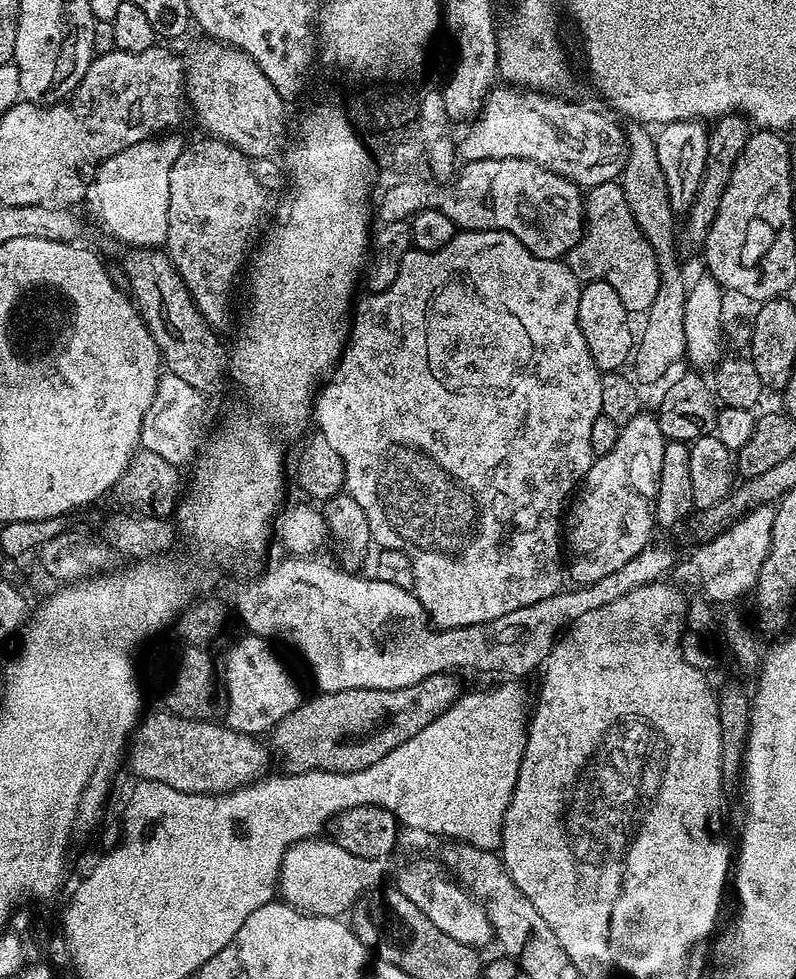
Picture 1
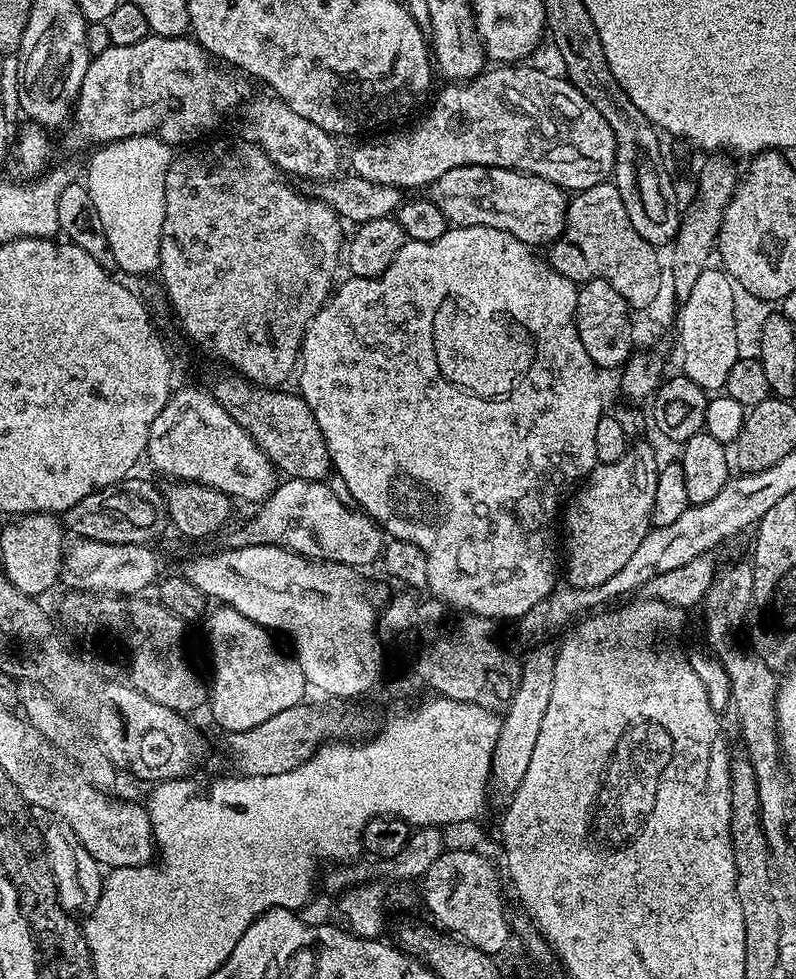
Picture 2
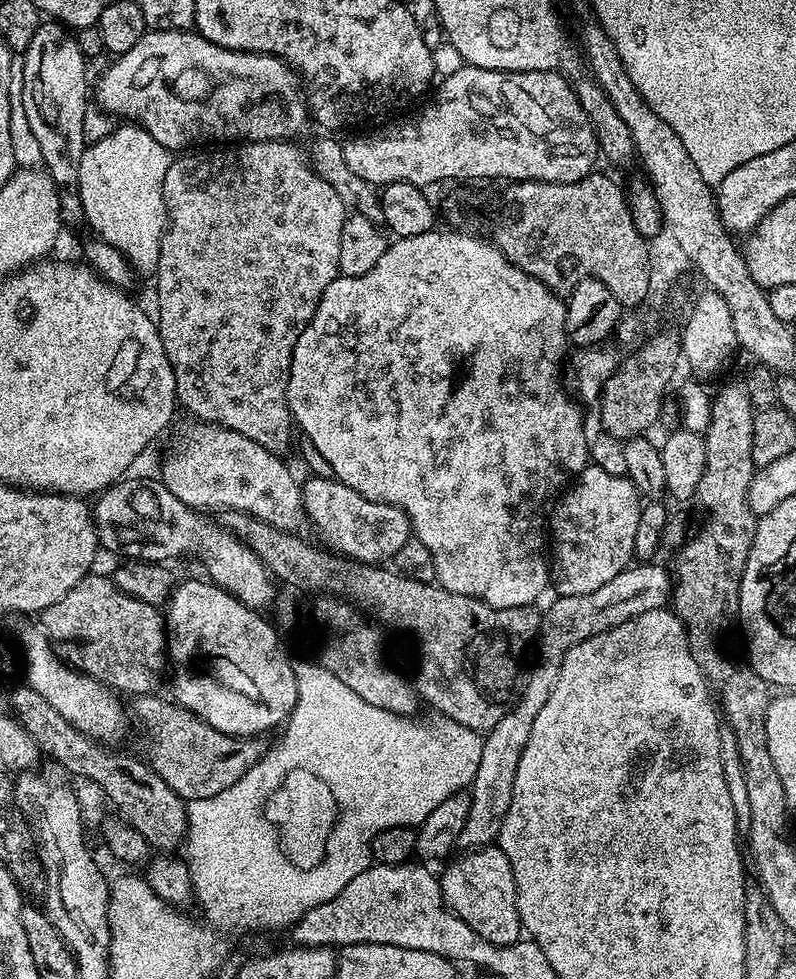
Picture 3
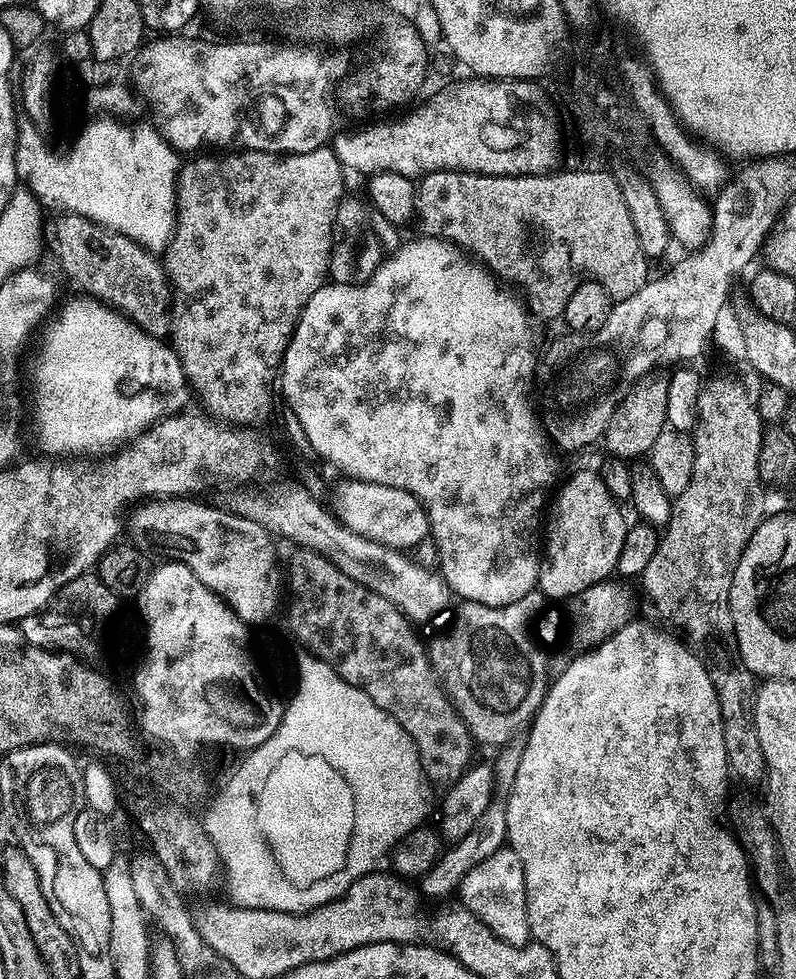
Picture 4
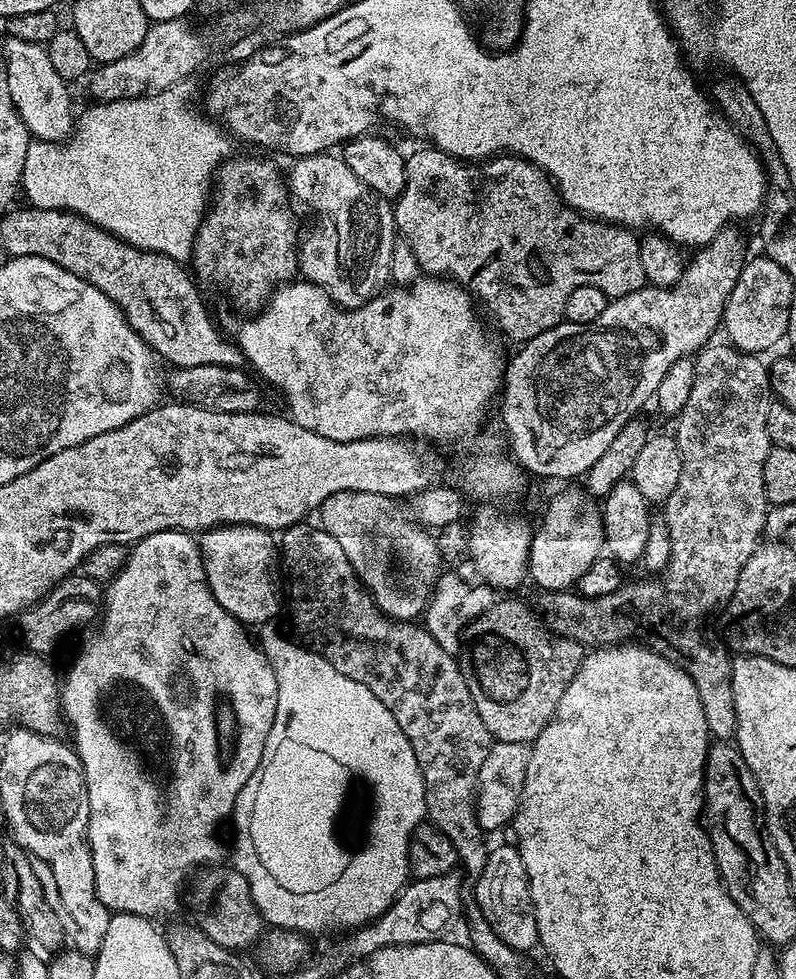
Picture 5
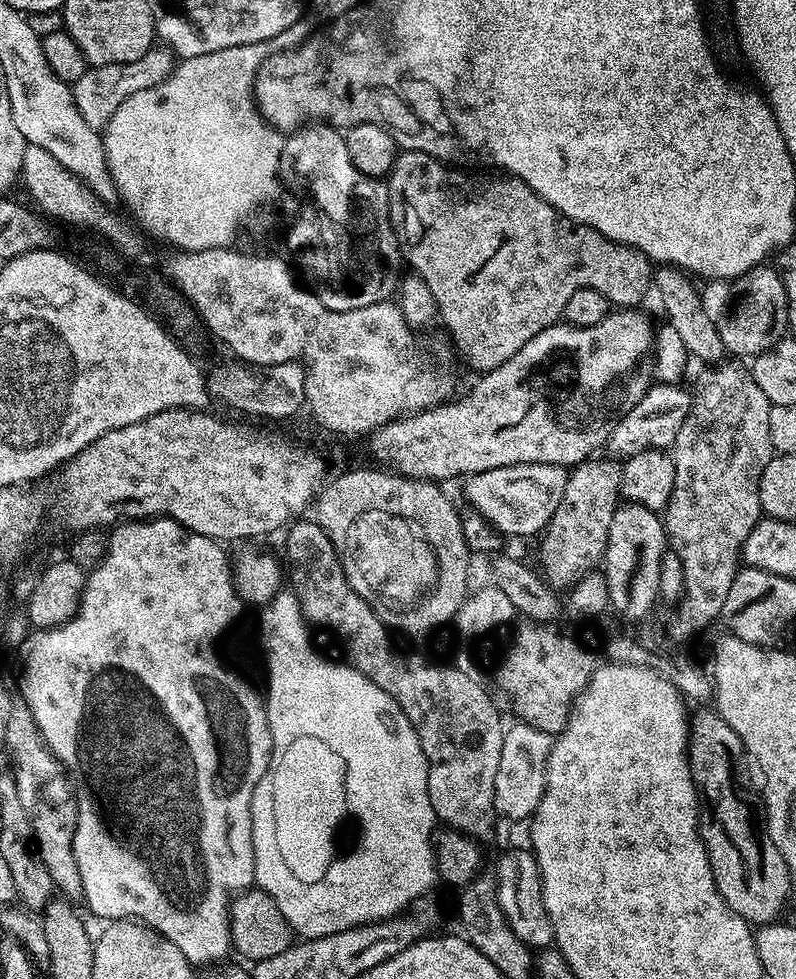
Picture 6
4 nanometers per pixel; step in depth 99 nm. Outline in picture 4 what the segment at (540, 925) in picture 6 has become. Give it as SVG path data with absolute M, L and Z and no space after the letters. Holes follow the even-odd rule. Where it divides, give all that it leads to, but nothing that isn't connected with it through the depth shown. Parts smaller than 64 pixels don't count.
M510 847L499 848L486 862L474 866L460 883L459 903L472 911L477 918L510 946L522 946L532 940L530 922L526 914L526 878L522 874L522 862Z

